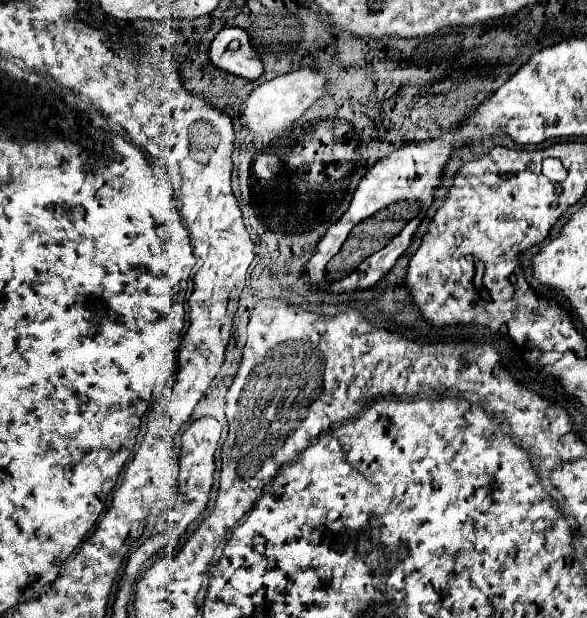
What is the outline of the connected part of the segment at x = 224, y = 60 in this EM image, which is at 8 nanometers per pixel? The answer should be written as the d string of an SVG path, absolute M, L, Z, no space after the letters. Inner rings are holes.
M222 29L210 45L210 61L216 69L226 73L258 79L262 75L262 63L250 47L250 39L244 29Z

